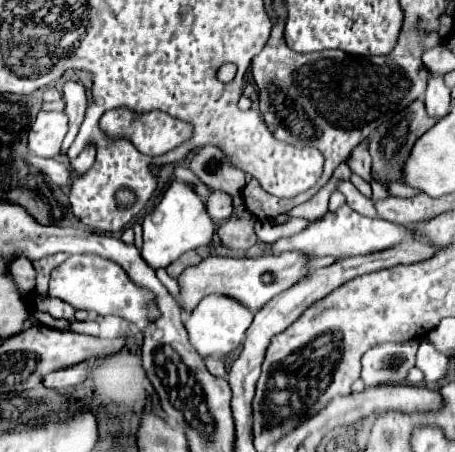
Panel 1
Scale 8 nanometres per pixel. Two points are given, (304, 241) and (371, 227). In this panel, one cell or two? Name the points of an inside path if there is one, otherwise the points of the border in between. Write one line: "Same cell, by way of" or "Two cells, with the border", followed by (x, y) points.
Same cell, by way of (323, 231)

